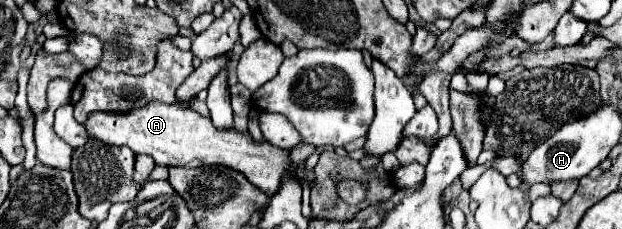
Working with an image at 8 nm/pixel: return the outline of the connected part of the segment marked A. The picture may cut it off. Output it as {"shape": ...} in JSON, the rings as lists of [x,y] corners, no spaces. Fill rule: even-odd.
{"shape":[[[153,101],[141,109],[129,113],[89,113],[85,121],[89,137],[109,145],[125,145],[135,153],[145,153],[155,159],[157,165],[201,167],[201,165],[225,165],[245,173],[245,177],[267,195],[279,189],[281,177],[289,167],[289,151],[265,143],[255,143],[249,133],[237,129],[215,129],[209,117],[183,105],[165,105]]]}

